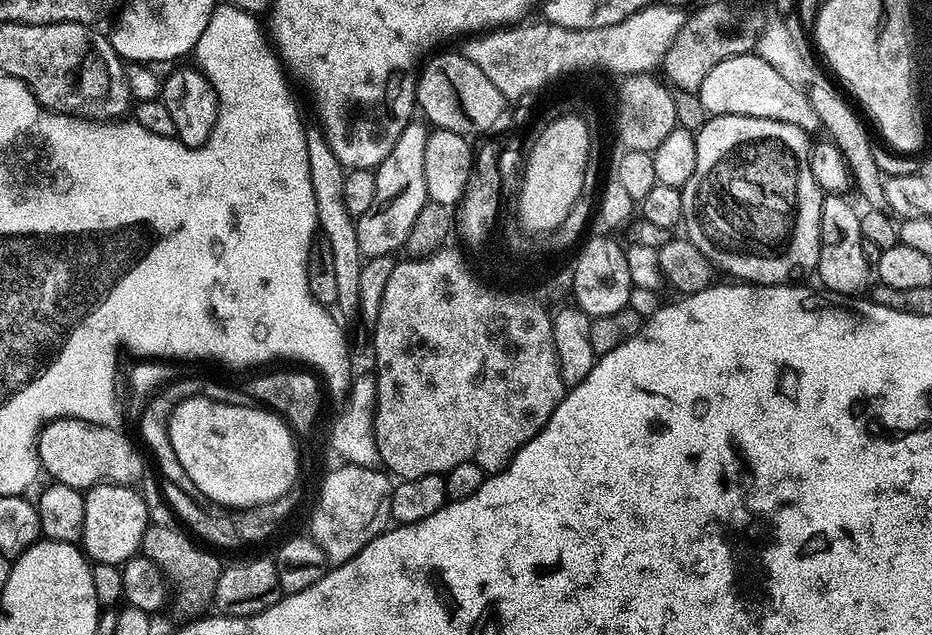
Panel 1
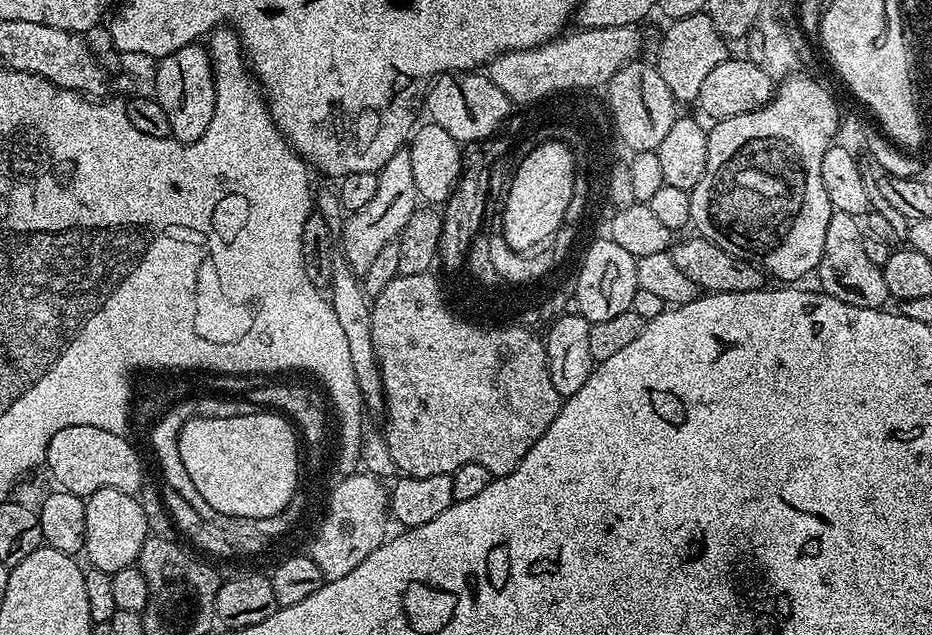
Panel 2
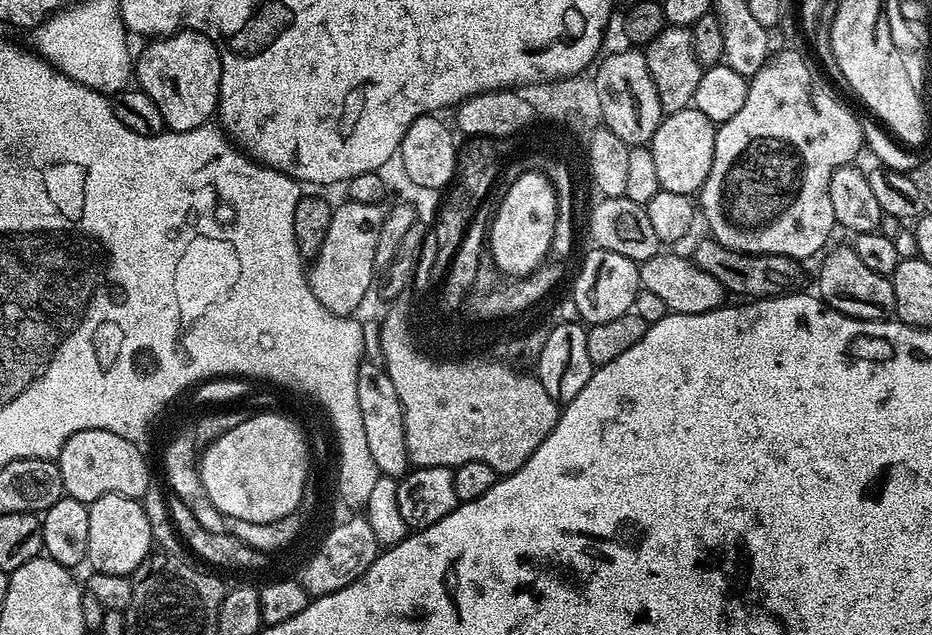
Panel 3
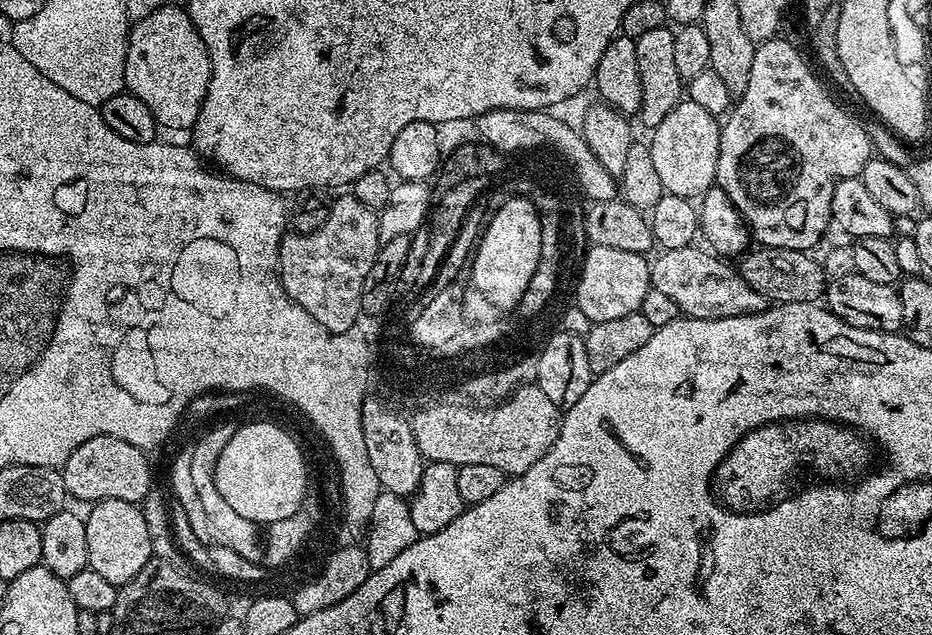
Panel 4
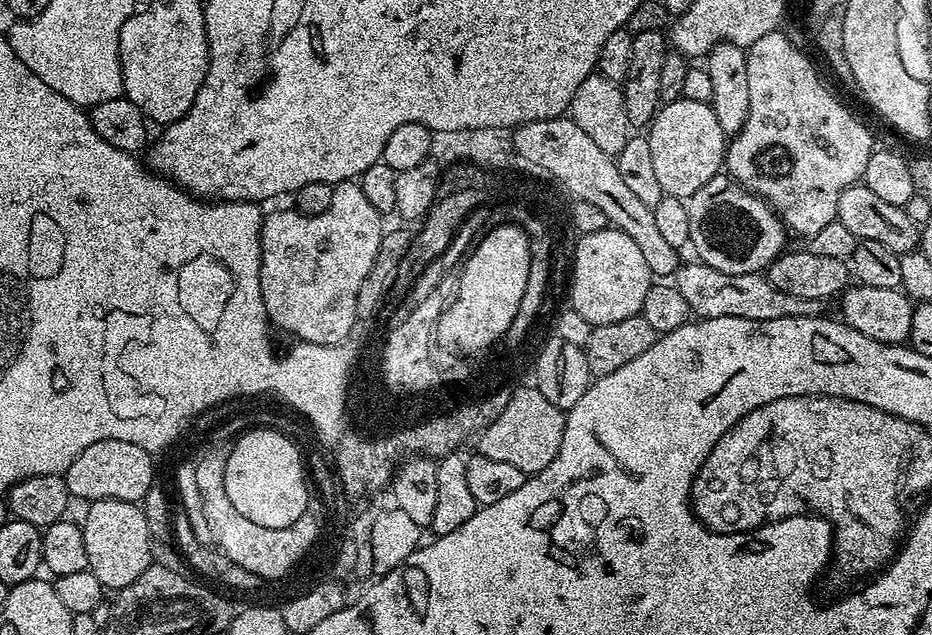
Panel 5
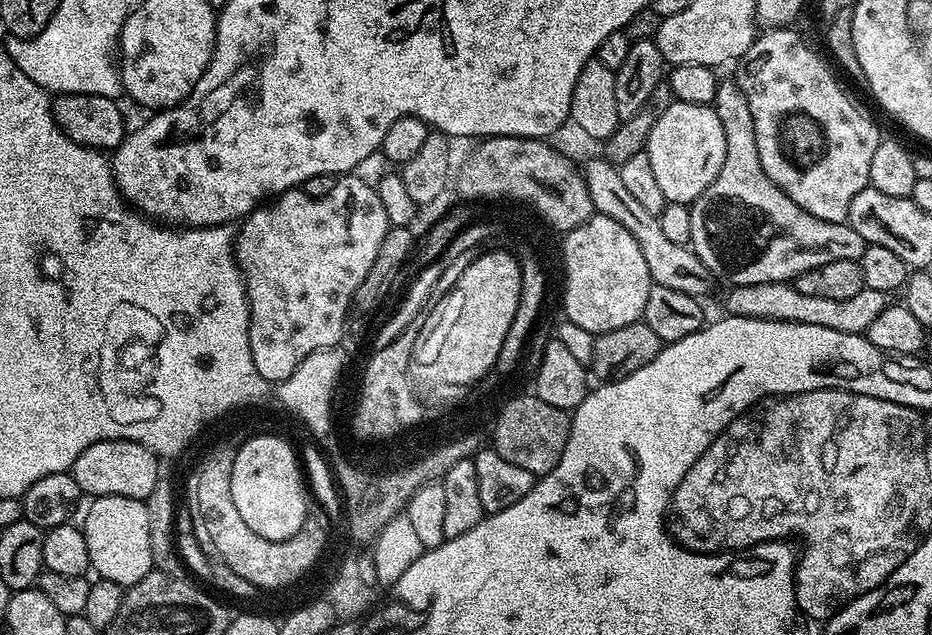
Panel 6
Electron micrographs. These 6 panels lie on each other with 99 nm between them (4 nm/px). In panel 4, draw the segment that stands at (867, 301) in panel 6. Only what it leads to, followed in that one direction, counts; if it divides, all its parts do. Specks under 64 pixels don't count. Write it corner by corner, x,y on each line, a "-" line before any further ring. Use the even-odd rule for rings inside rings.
689,246
678,250
663,249
660,257
650,264
651,287
674,298
685,317
694,320
717,320
746,314
758,314
769,307
770,302
746,278
742,278
727,259
721,258
703,247

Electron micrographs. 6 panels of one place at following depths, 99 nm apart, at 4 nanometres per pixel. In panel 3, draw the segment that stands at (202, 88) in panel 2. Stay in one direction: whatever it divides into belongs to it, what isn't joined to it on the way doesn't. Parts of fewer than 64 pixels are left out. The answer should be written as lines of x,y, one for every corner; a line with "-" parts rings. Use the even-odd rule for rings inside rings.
195,30
179,31
146,45
134,60
135,83
158,106
169,132
189,132
209,123
217,115
222,91
220,51
212,37

